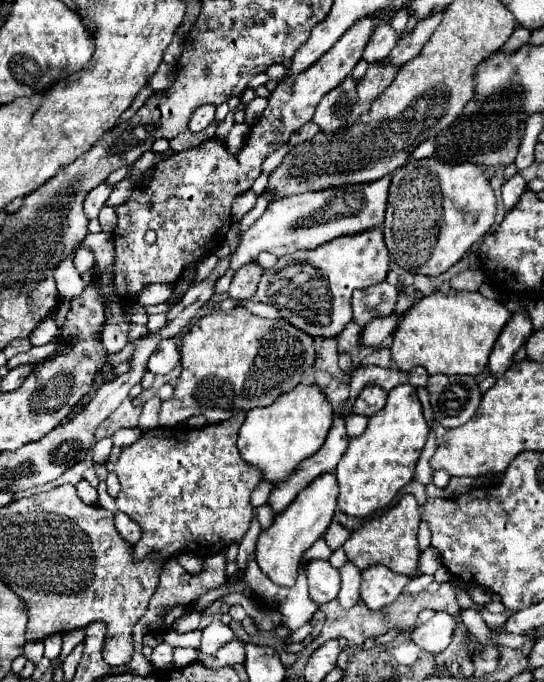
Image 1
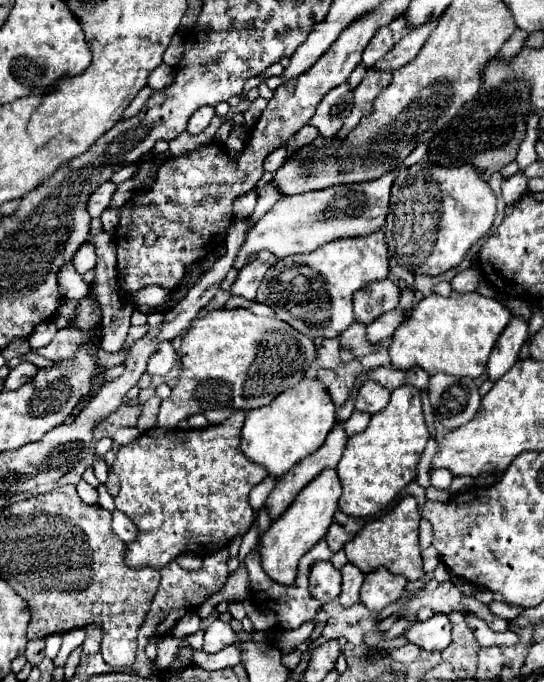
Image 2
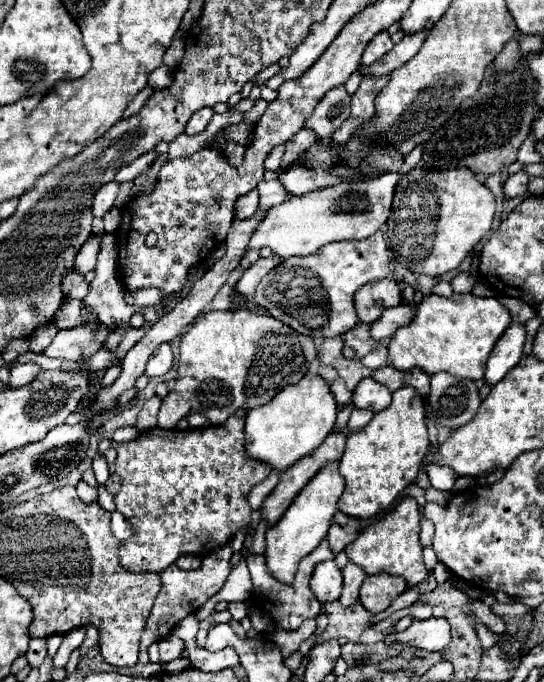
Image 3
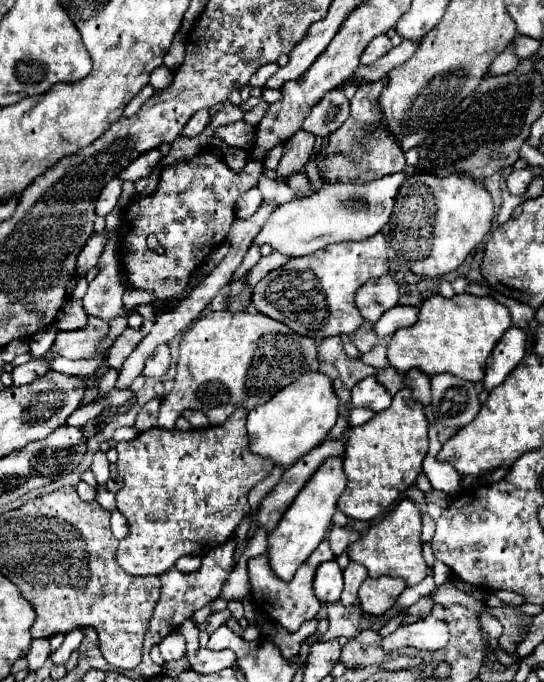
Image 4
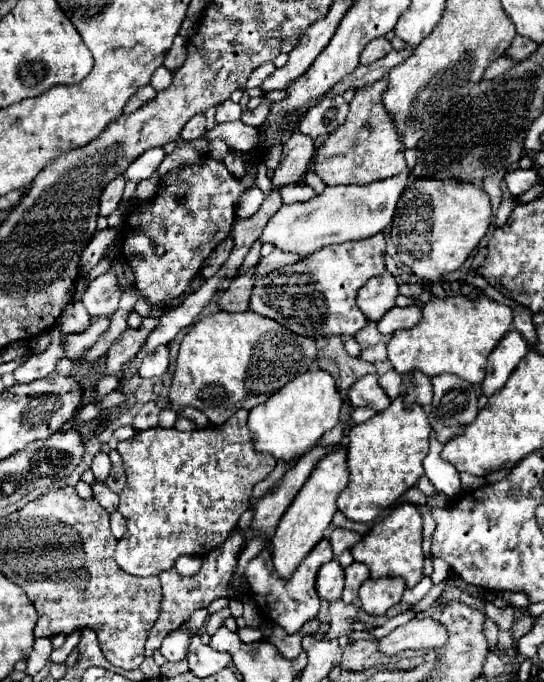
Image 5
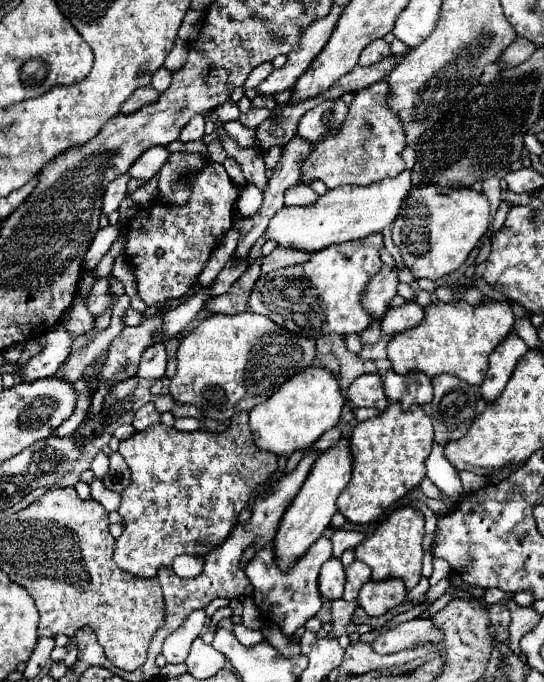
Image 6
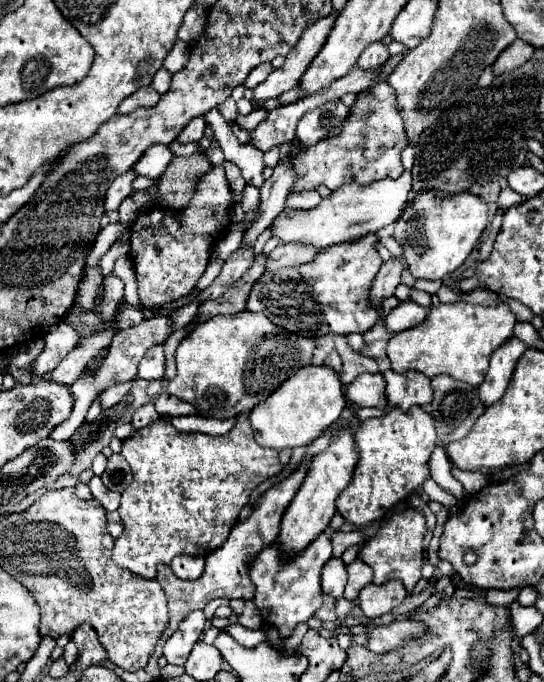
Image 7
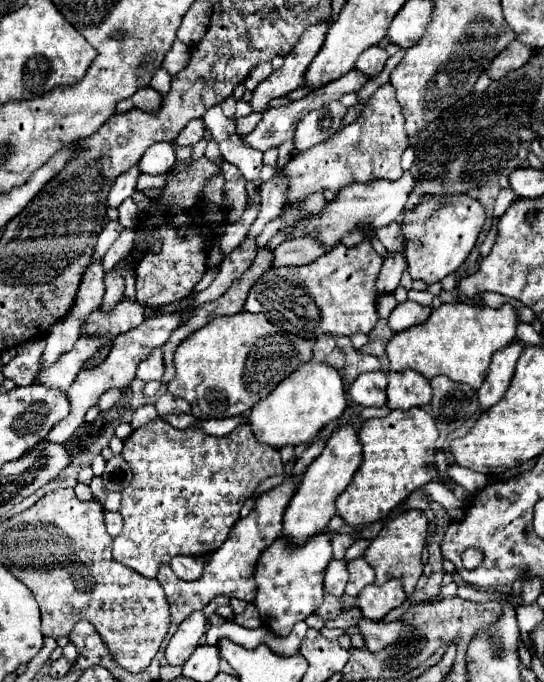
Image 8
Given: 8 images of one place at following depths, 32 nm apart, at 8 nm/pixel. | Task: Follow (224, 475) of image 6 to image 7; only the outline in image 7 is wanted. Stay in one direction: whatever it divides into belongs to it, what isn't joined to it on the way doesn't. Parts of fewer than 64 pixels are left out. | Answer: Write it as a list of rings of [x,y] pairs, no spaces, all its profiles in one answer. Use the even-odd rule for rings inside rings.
[[[244,412],[236,416],[234,428],[224,436],[178,432],[172,424],[158,420],[142,430],[136,430],[128,440],[124,440],[120,454],[132,468],[132,484],[122,492],[118,512],[124,522],[124,532],[114,542],[112,558],[116,564],[142,578],[156,578],[158,566],[170,564],[178,554],[206,556],[220,548],[238,522],[240,510],[248,504],[252,490],[264,480],[282,472],[278,454],[256,444],[248,414]]]

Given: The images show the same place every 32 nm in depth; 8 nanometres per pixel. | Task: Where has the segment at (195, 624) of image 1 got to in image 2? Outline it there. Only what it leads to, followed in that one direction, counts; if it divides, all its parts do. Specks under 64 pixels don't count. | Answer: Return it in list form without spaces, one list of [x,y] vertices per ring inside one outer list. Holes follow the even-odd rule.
[[[194,610],[188,611],[188,616],[184,616],[182,620],[176,622],[176,626],[172,628],[172,634],[176,636],[188,636],[194,634],[200,629],[200,617]]]

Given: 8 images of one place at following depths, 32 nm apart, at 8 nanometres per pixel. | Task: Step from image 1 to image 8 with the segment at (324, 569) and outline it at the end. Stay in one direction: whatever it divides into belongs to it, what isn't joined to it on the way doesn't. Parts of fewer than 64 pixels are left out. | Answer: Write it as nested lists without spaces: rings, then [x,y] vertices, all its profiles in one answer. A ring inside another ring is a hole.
[[[330,560],[328,568],[324,570],[324,590],[328,594],[334,594],[336,598],[342,598],[346,582],[348,582],[346,562],[342,562],[342,560]]]

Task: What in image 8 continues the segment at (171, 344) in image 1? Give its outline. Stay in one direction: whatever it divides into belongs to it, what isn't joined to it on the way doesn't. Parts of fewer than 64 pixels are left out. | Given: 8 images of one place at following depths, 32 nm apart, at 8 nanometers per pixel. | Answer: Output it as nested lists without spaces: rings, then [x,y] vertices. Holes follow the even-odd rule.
[[[154,348],[140,364],[136,370],[136,378],[150,382],[150,380],[162,380],[162,372],[164,372],[164,356],[162,356],[162,348]]]

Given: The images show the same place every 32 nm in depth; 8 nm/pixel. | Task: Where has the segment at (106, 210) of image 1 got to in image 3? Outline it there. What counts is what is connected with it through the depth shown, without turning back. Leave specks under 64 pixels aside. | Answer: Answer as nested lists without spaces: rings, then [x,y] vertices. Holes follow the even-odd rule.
[[[118,208],[108,210],[108,214],[106,214],[102,220],[104,220],[106,232],[116,232],[118,226],[120,226],[120,210],[118,210]]]

